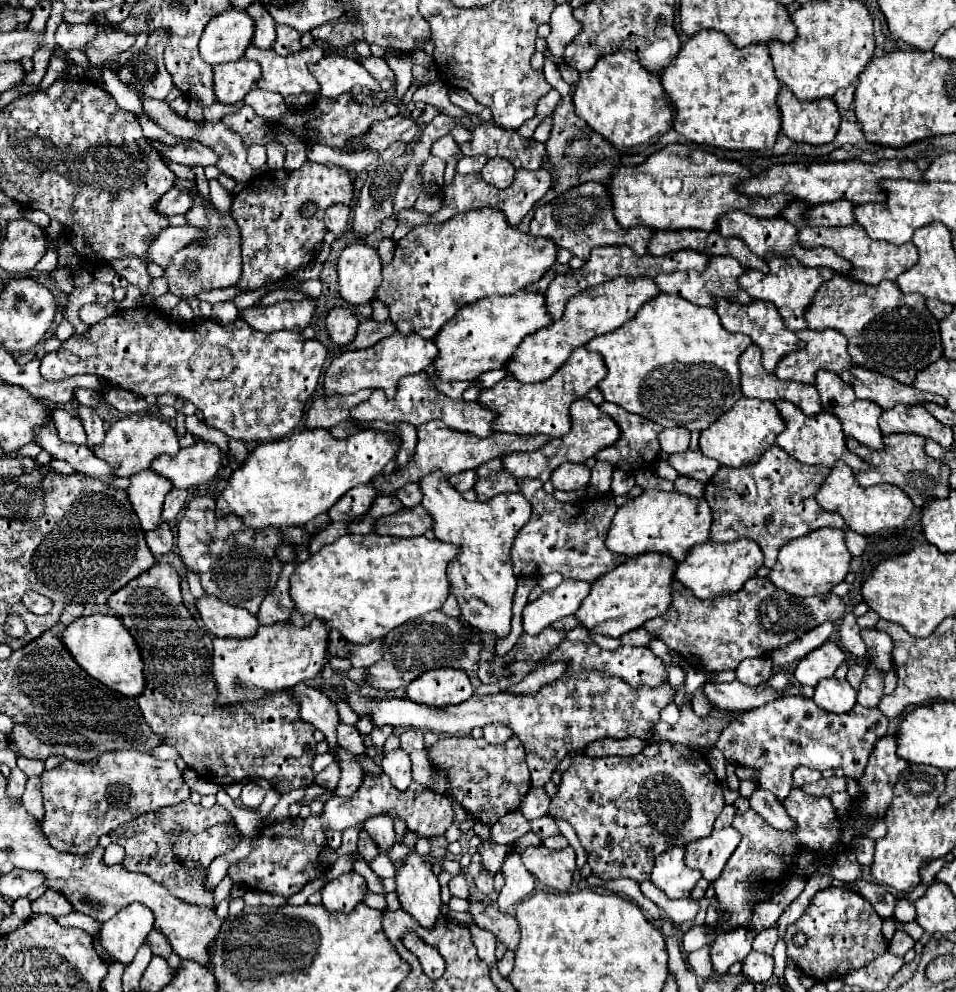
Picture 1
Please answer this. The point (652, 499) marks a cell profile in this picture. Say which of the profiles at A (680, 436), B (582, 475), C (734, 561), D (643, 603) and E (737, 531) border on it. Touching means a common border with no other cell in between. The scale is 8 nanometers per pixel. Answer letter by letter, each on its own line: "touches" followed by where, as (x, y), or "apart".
A: apart
B: apart
C: touches (691, 549)
D: touches (655, 552)
E: touches (711, 515)

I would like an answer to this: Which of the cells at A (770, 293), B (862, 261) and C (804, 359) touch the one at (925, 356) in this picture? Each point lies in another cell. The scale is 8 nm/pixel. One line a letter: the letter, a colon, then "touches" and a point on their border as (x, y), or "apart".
A: touches (813, 298)
B: touches (869, 284)
C: touches (839, 333)

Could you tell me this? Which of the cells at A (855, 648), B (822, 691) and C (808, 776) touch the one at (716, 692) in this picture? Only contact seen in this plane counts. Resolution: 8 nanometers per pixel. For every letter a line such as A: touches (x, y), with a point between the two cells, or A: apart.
A: apart
B: apart
C: apart

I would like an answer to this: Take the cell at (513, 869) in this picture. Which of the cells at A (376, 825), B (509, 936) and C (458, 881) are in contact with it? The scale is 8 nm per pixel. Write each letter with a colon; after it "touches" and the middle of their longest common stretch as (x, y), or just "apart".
A: apart
B: touches (499, 909)
C: apart

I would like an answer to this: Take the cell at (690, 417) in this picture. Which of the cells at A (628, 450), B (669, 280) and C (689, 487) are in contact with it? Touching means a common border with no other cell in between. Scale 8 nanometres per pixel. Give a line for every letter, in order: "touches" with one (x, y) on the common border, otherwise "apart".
A: touches (634, 413)
B: touches (687, 299)
C: apart

